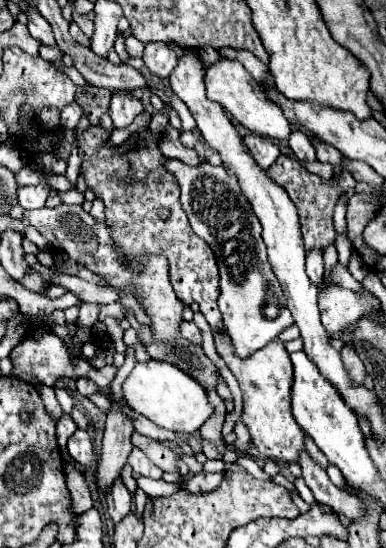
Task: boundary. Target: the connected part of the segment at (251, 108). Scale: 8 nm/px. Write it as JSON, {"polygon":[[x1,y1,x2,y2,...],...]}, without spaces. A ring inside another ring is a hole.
{"polygon":[[220,59,218,63,208,67,204,81,206,81,208,99,220,103,240,125,244,125,252,133,260,137,268,137,268,139,278,139,278,141,286,141,290,137,292,129,290,129,288,119,278,109,278,105,266,97,266,93,262,91,262,85,242,67,242,63]]}

